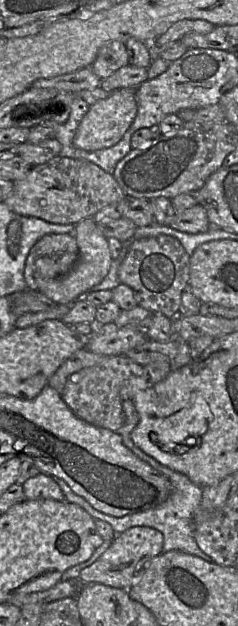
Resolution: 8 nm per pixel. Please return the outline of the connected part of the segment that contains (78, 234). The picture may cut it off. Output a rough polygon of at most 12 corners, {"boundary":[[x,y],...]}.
{"boundary":[[94,218],[75,225],[75,267],[38,291],[57,305],[85,299],[113,261]]}

